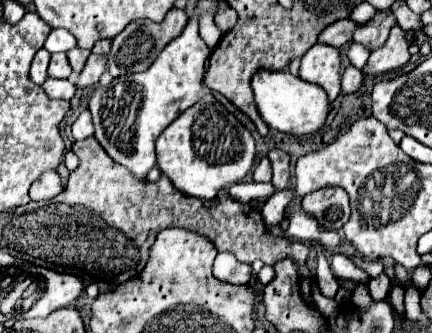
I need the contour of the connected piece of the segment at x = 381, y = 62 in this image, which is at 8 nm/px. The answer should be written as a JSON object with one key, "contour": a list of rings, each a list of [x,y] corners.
{"contour":[[[393,25],[389,39],[383,47],[371,51],[371,57],[363,69],[363,75],[381,75],[403,67],[411,59],[409,41],[405,41],[405,31],[399,25]]]}

